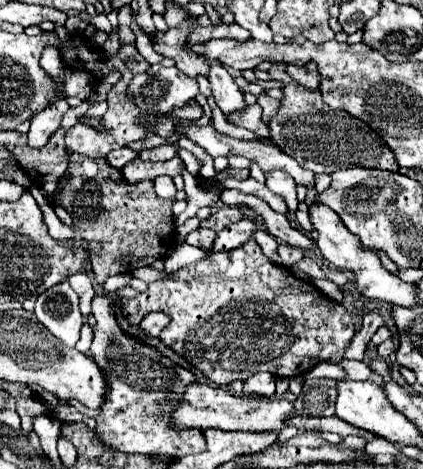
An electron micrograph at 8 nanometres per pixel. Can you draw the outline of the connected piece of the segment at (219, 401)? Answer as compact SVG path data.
M191 385L187 387L181 407L173 413L173 421L177 427L201 427L201 429L223 429L223 431L283 431L285 427L295 427L299 431L315 431L315 433L337 433L341 437L355 435L363 437L365 441L379 439L377 435L371 435L371 431L363 431L357 427L351 427L347 421L341 421L339 417L323 417L323 419L311 419L305 415L293 413L293 403L279 397L255 397L255 395L233 395L227 387L211 387L211 385Z

